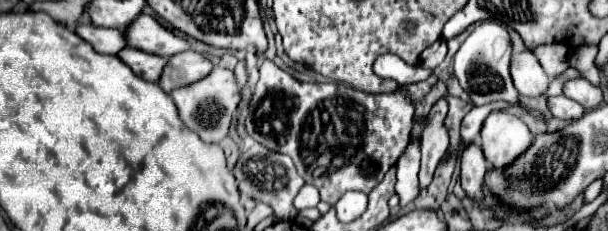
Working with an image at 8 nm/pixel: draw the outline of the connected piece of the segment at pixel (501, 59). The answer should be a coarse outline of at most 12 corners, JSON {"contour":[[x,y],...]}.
{"contour":[[481,21],[453,59],[475,105],[521,103],[509,75],[511,39],[499,21]]}

